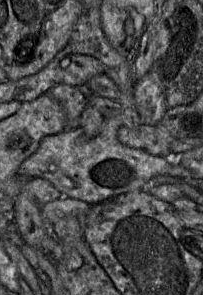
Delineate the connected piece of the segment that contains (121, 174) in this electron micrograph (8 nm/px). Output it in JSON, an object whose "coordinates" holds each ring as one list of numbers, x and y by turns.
{"coordinates":[[134,90,120,91,116,101,121,105,120,113,106,118,98,135,89,138,83,128,78,126,71,132,63,131,44,137,38,149,21,163,19,175,23,178,44,178,63,196,95,205,123,193,145,189,153,177,168,174,173,162,142,149,130,148,118,139,117,133,121,127,133,128,141,123]]}

